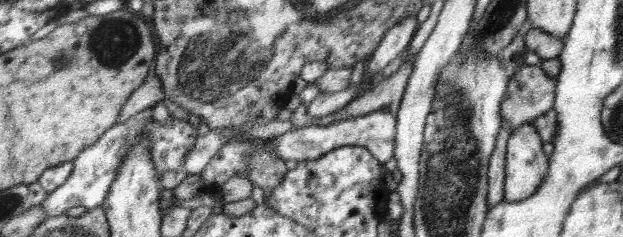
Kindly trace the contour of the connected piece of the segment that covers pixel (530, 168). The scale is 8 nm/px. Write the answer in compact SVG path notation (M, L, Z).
M532 121L525 123L522 127L512 132L506 147L506 177L504 180L504 199L506 202L520 202L531 197L538 191L539 185L544 177L548 175L550 157L543 151L544 142L540 140Z

